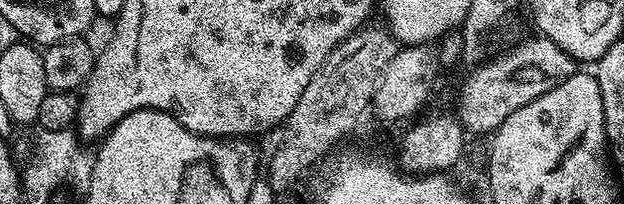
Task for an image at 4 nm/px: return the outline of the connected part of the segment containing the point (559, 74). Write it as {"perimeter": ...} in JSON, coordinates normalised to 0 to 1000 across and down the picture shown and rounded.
{"perimeter":[[[873,181],[843,191],[832,230],[819,240],[800,289],[774,304],[756,368],[750,373],[734,446],[734,598],[755,667],[779,662],[796,642],[801,608],[827,534],[859,495],[891,417],[902,407],[923,358],[923,299],[897,221]]]}

